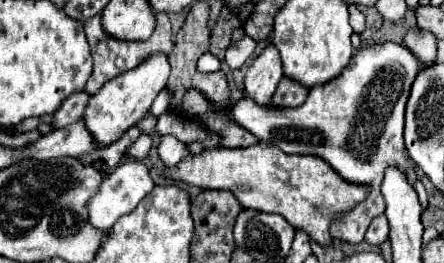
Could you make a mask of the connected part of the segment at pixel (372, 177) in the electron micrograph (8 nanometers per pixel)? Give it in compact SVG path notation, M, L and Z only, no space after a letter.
M394 42L374 44L364 50L358 50L352 56L350 64L340 72L340 76L336 76L334 80L330 80L326 84L318 84L318 86L310 88L308 100L302 106L296 106L296 108L260 106L260 104L252 102L248 96L242 96L238 102L228 104L228 108L220 114L224 118L228 118L230 122L236 122L242 128L250 130L258 140L272 142L286 154L318 156L318 158L326 160L344 180L358 182L358 184L370 184L372 190L370 190L368 198L362 204L358 204L352 212L348 212L346 216L332 222L332 230L330 230L336 240L358 244L358 242L362 242L370 220L378 214L384 214L384 198L380 194L380 182L382 182L386 164L398 164L400 168L404 168L408 172L410 184L414 184L414 180L416 180L412 162L410 162L410 158L406 154L406 146L404 146L404 110L406 110L412 82L416 80L418 72L420 72L420 62L416 62L416 56L408 48L394 44Z

